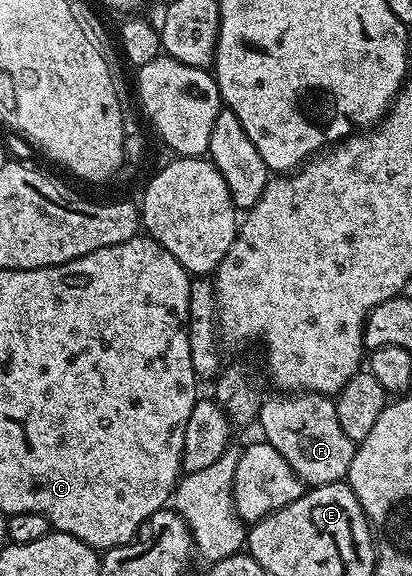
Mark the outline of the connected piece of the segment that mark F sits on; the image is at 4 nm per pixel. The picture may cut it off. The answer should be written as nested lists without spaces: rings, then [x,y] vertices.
[[[315,391],[274,393],[271,399],[263,398],[256,423],[262,426],[261,438],[288,461],[307,488],[340,483],[349,476],[356,445],[344,433],[331,396],[317,395]]]

